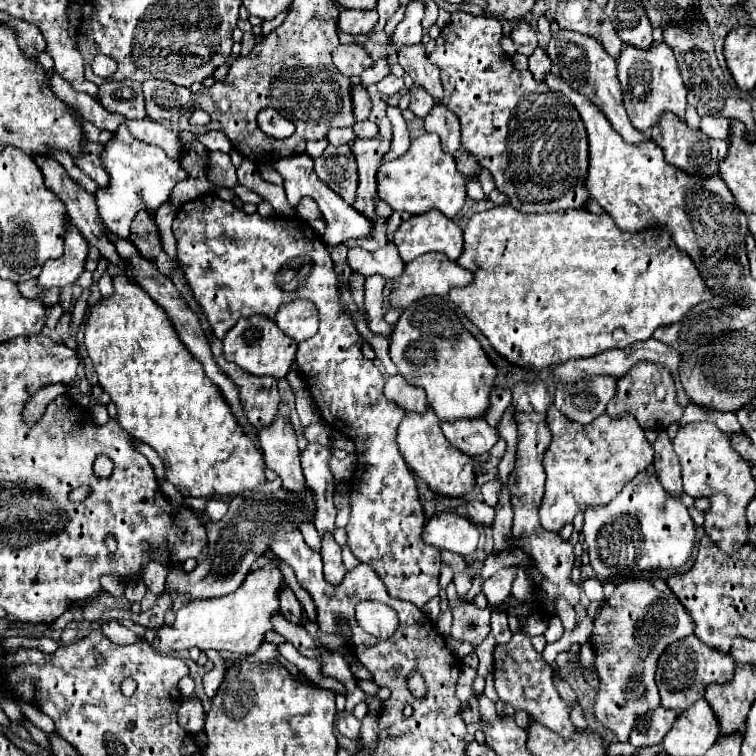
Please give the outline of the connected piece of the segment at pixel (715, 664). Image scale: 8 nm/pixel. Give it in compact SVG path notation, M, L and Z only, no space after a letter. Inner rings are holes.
M696 635L678 639L672 645L668 645L658 659L656 683L660 689L662 705L668 709L684 711L704 695L704 687L708 683L726 683L732 677L732 671L734 671L734 659L730 653L722 653L714 647L708 647Z

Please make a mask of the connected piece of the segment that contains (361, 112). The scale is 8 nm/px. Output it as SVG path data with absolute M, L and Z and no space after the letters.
M354 85L352 89L352 99L354 99L354 111L356 111L356 121L366 121L372 109L368 91L364 89L364 85Z

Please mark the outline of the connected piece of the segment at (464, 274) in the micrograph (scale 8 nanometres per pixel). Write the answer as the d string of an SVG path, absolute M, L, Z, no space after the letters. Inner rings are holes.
M428 253L428 255L420 255L420 259L414 259L412 263L406 265L402 277L394 279L394 293L392 293L392 309L402 309L408 307L412 301L422 299L422 297L444 297L450 293L450 289L454 287L464 287L468 283L472 283L472 271L466 271L462 265L458 265L456 261L446 259L446 255L440 253Z

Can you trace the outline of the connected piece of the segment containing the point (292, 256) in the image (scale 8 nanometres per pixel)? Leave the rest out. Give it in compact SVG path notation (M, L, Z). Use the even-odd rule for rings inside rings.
M206 193L194 201L184 203L174 219L172 225L176 243L178 243L178 259L186 273L186 279L198 299L202 311L208 317L208 323L214 329L214 335L222 339L228 329L232 329L240 317L252 315L266 315L274 317L280 303L290 303L294 299L310 299L320 313L320 329L310 339L298 344L296 365L302 373L302 379L308 383L310 395L316 401L322 419L340 433L346 433L354 445L358 455L358 469L354 473L354 487L352 487L352 513L346 525L348 531L348 547L350 551L366 565L370 565L378 577L384 581L390 597L410 601L416 607L424 607L428 599L436 597L440 591L438 575L440 575L440 549L424 543L422 529L426 525L424 507L416 493L416 481L404 457L400 455L396 443L396 429L404 417L404 409L388 401L384 397L384 375L378 367L366 359L360 351L362 335L356 329L356 321L344 311L340 303L340 281L334 269L334 261L322 241L322 237L300 219L286 219L286 217L262 217L258 213L244 213L230 201L222 201L218 195ZM206 239L220 239L224 243L224 253L216 255L204 241Z

